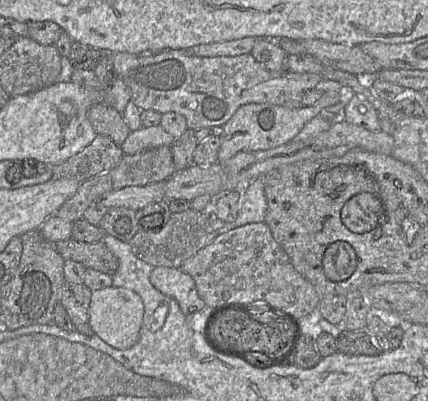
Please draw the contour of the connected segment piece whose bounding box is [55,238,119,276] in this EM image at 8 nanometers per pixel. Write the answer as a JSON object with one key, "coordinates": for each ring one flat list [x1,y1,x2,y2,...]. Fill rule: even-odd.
{"coordinates":[[70,238,56,242,55,247,64,260,79,262,86,268,92,268,110,276,119,266,118,258,103,241,85,243]]}

